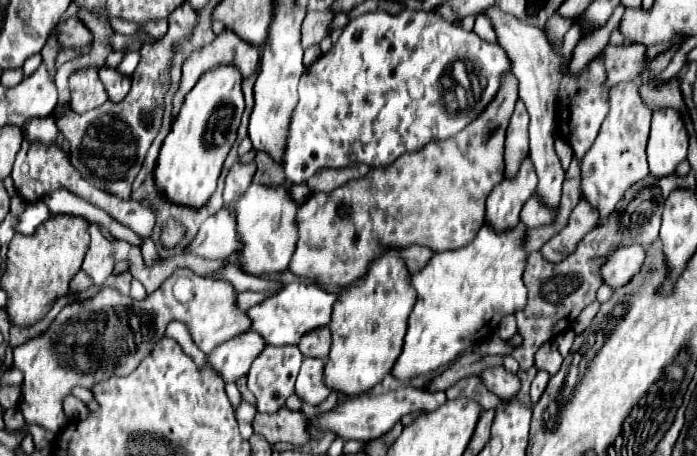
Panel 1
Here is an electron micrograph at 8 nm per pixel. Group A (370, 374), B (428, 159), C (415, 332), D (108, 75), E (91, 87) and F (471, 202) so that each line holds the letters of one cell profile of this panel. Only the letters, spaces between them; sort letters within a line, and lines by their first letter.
A
B F
C
D
E

